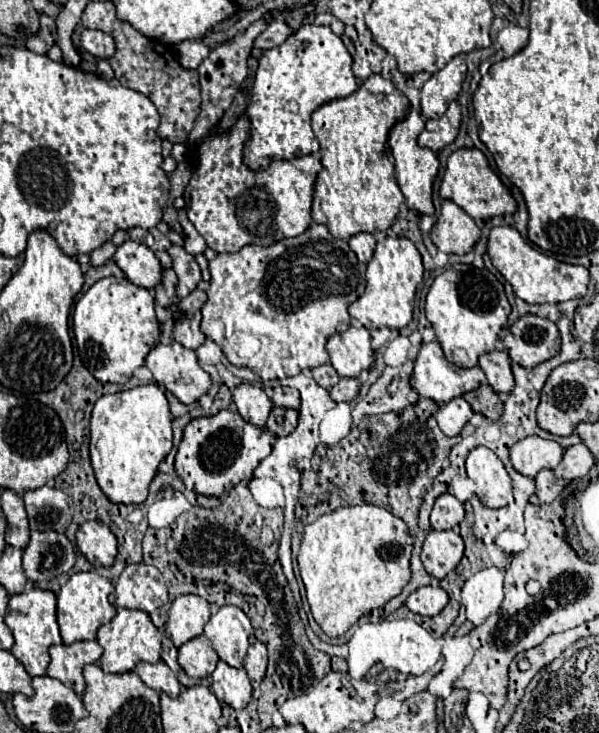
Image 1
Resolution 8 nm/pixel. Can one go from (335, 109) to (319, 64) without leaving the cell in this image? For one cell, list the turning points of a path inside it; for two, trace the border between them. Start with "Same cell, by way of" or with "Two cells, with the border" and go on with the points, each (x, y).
Two cells, with the border (318, 154), (318, 143), (311, 125), (312, 112), (322, 106), (322, 104), (330, 102), (330, 100), (350, 96), (359, 88), (358, 82)

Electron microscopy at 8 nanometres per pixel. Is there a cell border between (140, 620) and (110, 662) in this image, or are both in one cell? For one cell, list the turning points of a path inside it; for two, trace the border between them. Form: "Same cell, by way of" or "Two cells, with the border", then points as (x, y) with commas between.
Same cell, by way of (133, 617), (119, 644)

